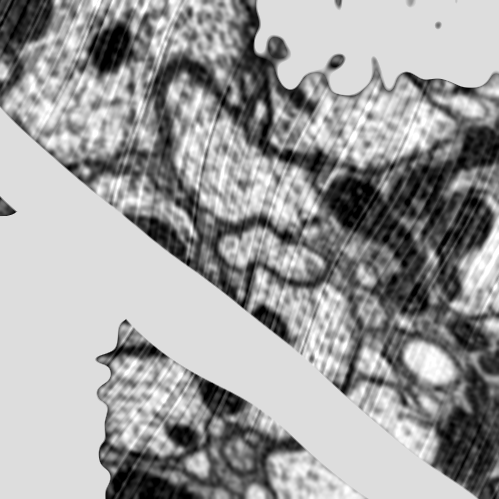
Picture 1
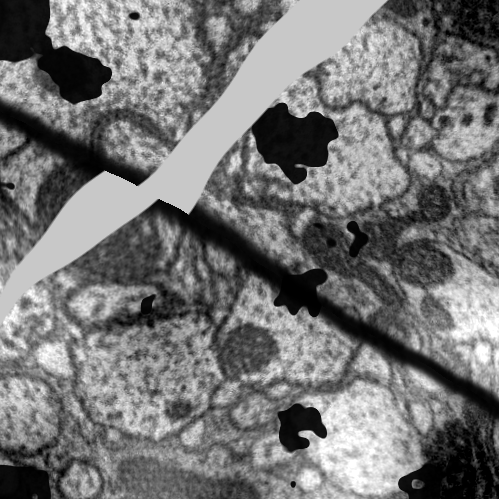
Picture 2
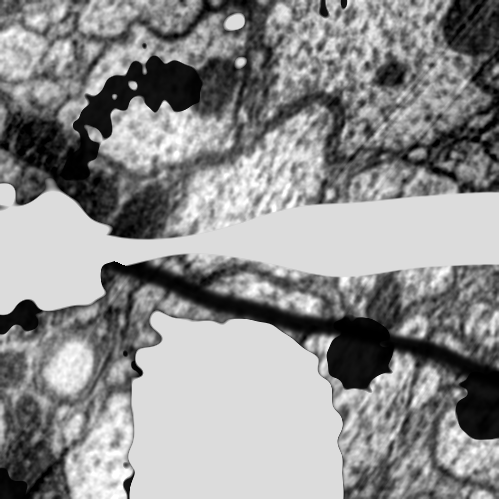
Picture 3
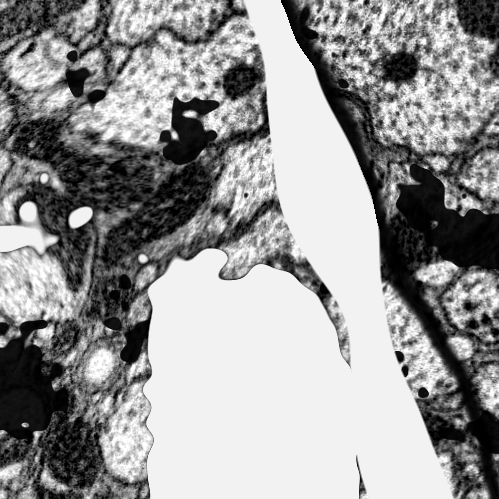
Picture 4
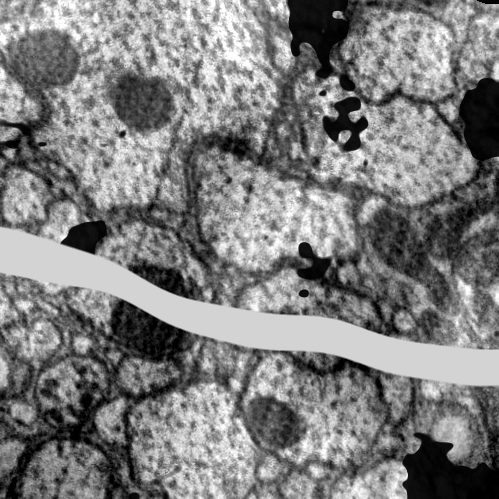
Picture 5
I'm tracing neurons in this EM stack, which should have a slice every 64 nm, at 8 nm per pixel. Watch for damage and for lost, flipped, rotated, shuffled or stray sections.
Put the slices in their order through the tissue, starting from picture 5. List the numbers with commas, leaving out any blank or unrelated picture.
5, 2, 1, 4, 3

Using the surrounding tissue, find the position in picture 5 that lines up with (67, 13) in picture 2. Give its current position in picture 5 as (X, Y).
(142, 44)

